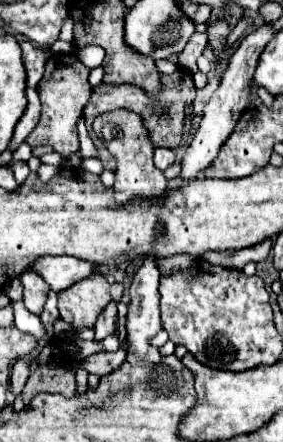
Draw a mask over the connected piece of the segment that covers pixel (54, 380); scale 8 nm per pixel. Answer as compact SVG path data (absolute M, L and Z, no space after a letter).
M64 363L58 365L30 365L30 377L26 381L26 387L22 391L24 407L30 407L30 401L38 393L60 393L64 397L72 397L76 391L76 379L74 375L64 369Z

